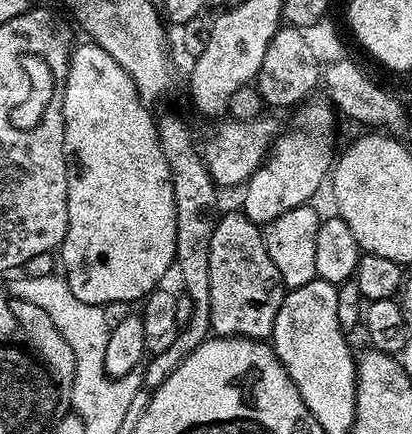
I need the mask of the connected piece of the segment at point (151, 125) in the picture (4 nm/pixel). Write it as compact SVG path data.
M90 40L84 41L84 46L76 45L71 52L71 67L65 84L63 97L63 119L65 120L65 152L67 153L67 179L69 180L69 224L63 237L61 255L63 254L63 270L69 288L73 288L73 296L85 300L85 304L107 306L111 302L138 303L147 297L167 273L172 273L175 264L175 249L177 248L177 208L173 200L173 180L169 172L169 164L165 164L165 152L161 152L161 140L156 119L151 118L147 111L148 103L141 97L139 90L133 84L129 72Z

